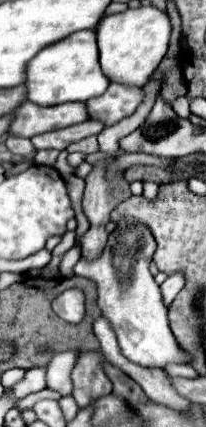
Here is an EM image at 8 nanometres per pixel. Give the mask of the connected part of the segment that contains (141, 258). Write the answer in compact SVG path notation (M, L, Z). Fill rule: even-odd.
M121 219L113 233L109 233L107 245L97 259L81 257L73 267L75 275L87 277L97 283L99 289L99 307L107 319L111 319L113 329L119 339L119 347L123 355L139 363L143 367L165 367L167 363L189 363L187 355L179 345L175 345L175 337L169 329L167 307L163 305L159 285L153 281L149 273L149 263L157 243L149 227L141 221Z

